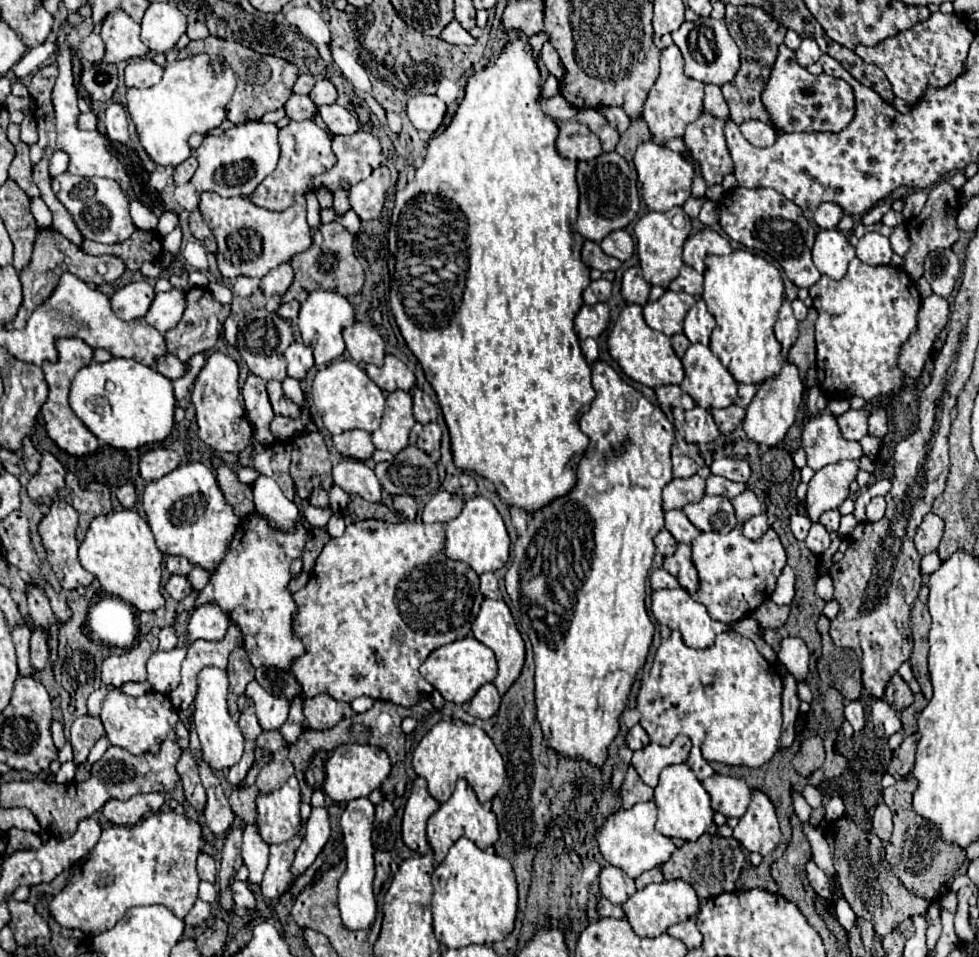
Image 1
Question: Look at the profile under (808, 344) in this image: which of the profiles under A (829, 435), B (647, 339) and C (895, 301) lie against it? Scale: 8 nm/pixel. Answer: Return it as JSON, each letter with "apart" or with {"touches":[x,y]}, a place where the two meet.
{"A":"apart","B":"apart","C":{"touches":[813,334]}}

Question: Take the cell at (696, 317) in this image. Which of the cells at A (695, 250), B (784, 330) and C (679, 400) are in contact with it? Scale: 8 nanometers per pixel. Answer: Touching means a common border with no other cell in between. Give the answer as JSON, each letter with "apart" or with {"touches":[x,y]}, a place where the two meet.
{"A":"apart","B":"apart","C":"apart"}

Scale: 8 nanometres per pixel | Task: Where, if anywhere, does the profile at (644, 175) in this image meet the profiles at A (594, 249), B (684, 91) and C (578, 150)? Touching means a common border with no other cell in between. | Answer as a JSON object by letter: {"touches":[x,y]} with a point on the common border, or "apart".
{"A":"apart","B":{"touches":[658,142]},"C":"apart"}

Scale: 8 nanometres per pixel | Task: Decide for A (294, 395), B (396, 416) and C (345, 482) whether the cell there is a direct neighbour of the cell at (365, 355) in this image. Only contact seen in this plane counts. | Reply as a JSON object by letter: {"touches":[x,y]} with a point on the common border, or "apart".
{"A":"apart","B":"apart","C":"apart"}

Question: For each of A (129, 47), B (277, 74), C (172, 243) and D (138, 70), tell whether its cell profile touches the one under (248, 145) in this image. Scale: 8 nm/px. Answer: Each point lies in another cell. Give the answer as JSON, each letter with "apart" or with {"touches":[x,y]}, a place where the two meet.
{"A":"apart","B":{"touches":[248,120]},"C":"apart","D":"apart"}

